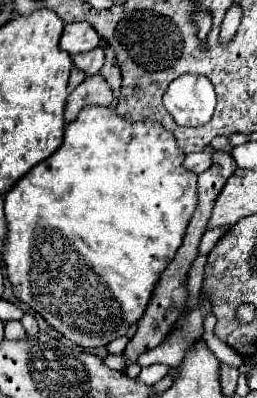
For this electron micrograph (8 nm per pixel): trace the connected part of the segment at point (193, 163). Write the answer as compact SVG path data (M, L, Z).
M201 151L201 153L189 153L185 157L185 167L191 169L193 173L203 173L213 165L211 161L211 151Z

